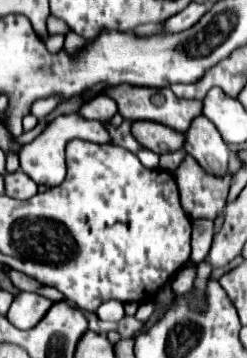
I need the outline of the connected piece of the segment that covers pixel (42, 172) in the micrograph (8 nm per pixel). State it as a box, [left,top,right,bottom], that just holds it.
[20,114,110,186]

